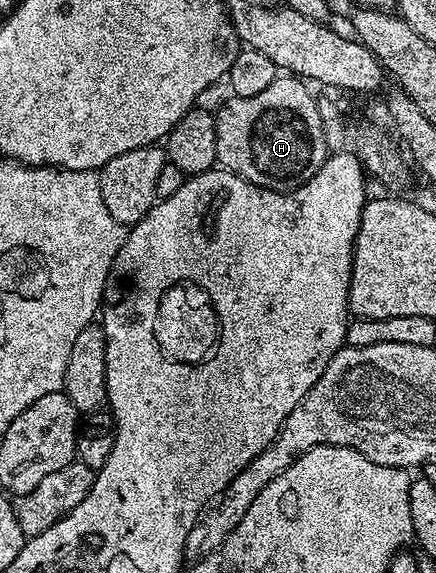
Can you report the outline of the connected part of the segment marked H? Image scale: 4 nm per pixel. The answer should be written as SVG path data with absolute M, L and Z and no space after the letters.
M290 74L276 75L273 82L269 82L269 87L261 90L261 94L250 96L249 98L241 98L237 95L232 95L231 100L224 102L215 112L215 125L217 126L217 164L220 168L226 168L227 171L237 174L241 178L245 178L249 183L256 184L259 188L267 188L270 192L290 192L293 188L300 188L309 178L313 178L313 174L317 174L317 170L321 170L321 166L327 161L329 151L325 142L324 131L321 128L321 116L318 113L318 102L316 93L311 93L298 76Z

